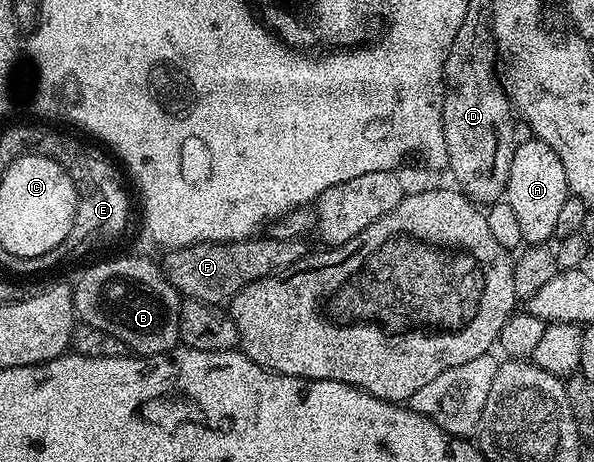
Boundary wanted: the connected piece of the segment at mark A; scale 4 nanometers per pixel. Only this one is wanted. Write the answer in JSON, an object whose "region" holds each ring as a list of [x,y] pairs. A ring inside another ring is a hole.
{"region":[[[526,137],[526,140],[523,138],[514,151],[504,194],[504,201],[512,205],[514,216],[518,219],[523,244],[546,245],[555,238],[556,221],[569,195],[570,186],[564,165],[560,157],[556,157],[556,149],[533,137]]]}

